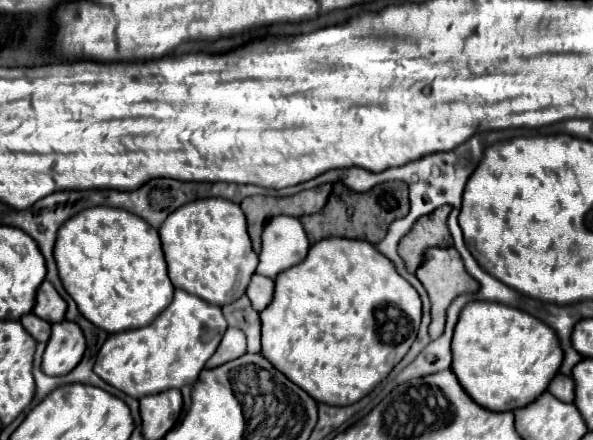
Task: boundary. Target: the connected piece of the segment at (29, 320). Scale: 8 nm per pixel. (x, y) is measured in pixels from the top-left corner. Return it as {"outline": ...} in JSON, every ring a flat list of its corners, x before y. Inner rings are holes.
{"outline":[[28,313,20,319,20,323,24,325,24,329,38,341,38,343,46,343,50,337,50,323,44,319,38,319,36,315]]}

